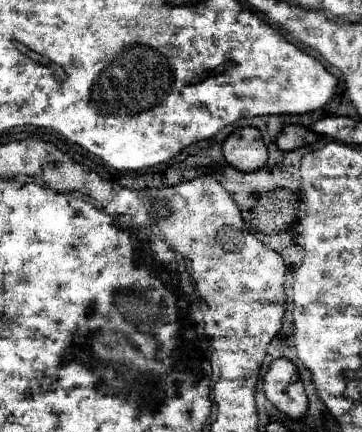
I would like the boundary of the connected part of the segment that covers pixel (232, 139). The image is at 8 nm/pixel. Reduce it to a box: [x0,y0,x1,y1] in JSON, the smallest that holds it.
[222,127,268,173]

